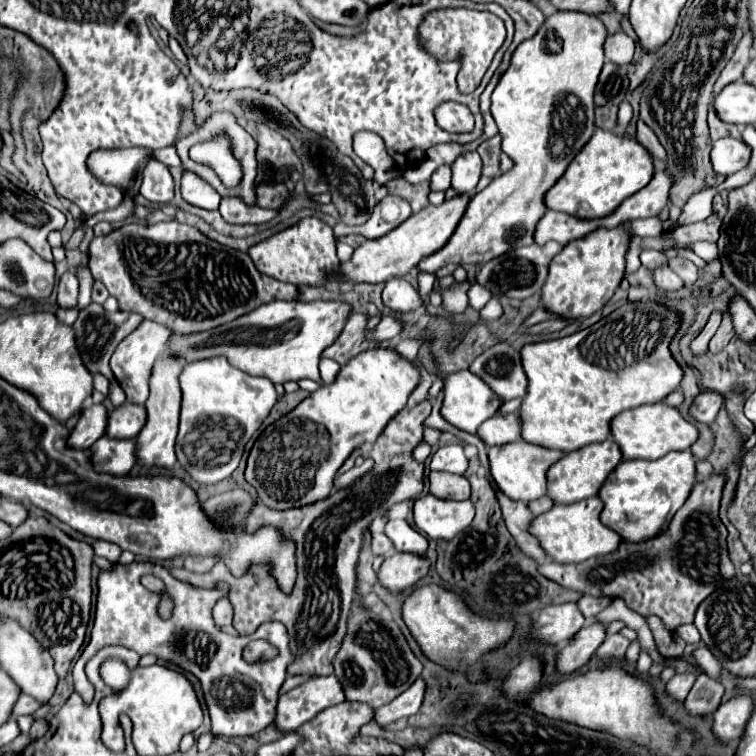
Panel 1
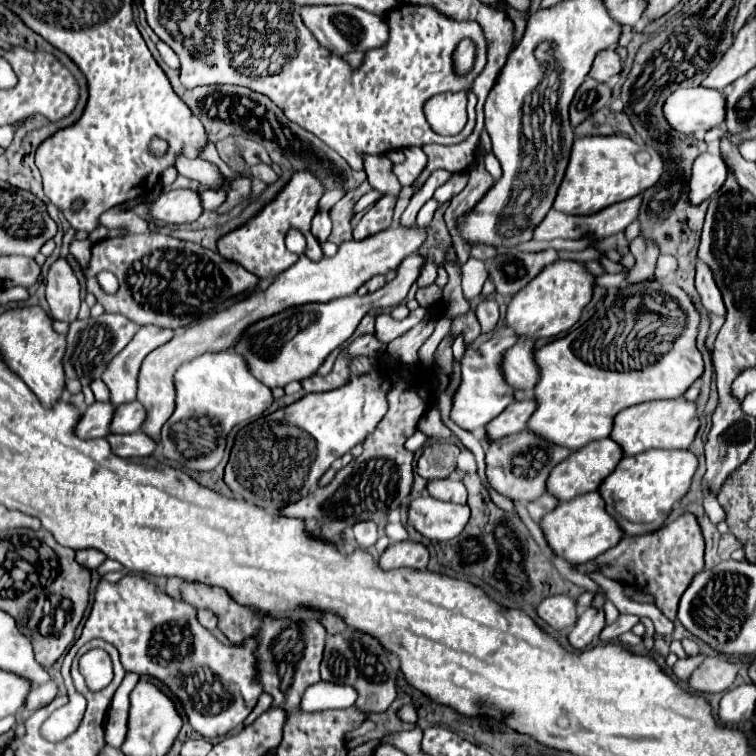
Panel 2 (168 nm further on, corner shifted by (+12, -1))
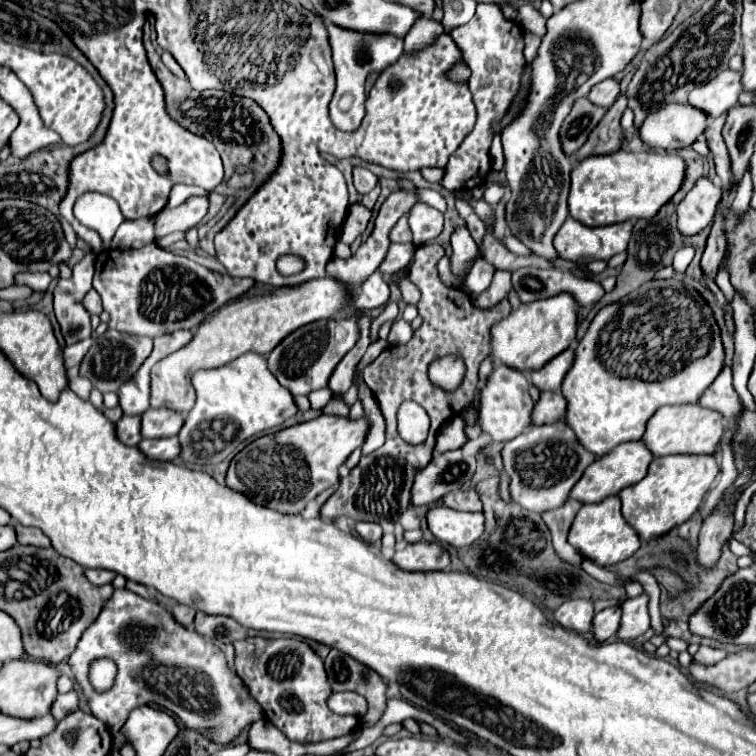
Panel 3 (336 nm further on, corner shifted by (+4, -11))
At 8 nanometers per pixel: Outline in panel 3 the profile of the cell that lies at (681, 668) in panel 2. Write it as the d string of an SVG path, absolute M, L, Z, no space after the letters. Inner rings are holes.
M700 646L700 650L694 654L694 662L698 664L716 664L718 660L722 660L728 652L720 650L720 648L710 648L710 646Z

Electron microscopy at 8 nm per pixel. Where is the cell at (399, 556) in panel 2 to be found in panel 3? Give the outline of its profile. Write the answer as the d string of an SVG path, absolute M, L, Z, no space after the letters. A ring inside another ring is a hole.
M416 542L406 544L392 558L404 570L448 570L450 554L444 546L436 542Z

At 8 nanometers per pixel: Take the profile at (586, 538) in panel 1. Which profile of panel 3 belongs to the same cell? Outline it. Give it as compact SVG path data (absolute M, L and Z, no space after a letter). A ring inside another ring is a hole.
M610 496L610 498L596 502L596 504L584 504L572 522L568 542L582 556L590 558L598 566L612 566L616 562L622 562L622 560L630 558L640 548L640 536L624 520L624 516L620 512L620 498L618 496Z

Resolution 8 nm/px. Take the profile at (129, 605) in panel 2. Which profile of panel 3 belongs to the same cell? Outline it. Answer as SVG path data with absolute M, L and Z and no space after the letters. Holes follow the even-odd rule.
M126 588L114 590L100 616L84 630L68 658L68 666L88 698L92 714L114 732L124 726L134 708L144 704L170 710L188 728L200 730L210 740L222 744L232 742L244 726L264 718L244 682L228 668L218 646L180 626L158 602L146 600ZM98 658L110 658L118 668L114 686L106 692L96 692L88 680L90 662Z

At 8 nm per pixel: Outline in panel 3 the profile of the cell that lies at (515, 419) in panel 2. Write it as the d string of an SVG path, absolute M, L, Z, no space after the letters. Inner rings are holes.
M542 392L540 400L534 406L532 422L534 424L550 424L554 420L562 420L566 414L566 398L560 392Z

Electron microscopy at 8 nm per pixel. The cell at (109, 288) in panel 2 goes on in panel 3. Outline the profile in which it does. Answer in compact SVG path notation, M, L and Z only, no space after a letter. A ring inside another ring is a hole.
M88 292L86 298L84 298L84 308L94 314L94 316L100 316L102 314L102 302L100 302L100 296L98 292Z

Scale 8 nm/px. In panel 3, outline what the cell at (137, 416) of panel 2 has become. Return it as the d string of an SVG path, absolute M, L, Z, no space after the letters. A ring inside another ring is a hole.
M148 408L142 414L142 436L144 438L176 436L182 426L184 426L184 416L170 408Z

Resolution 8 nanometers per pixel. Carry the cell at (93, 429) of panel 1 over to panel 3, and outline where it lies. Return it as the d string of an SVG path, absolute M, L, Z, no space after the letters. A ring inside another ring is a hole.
M122 416L118 420L118 438L126 446L138 446L142 436L140 436L140 416Z

